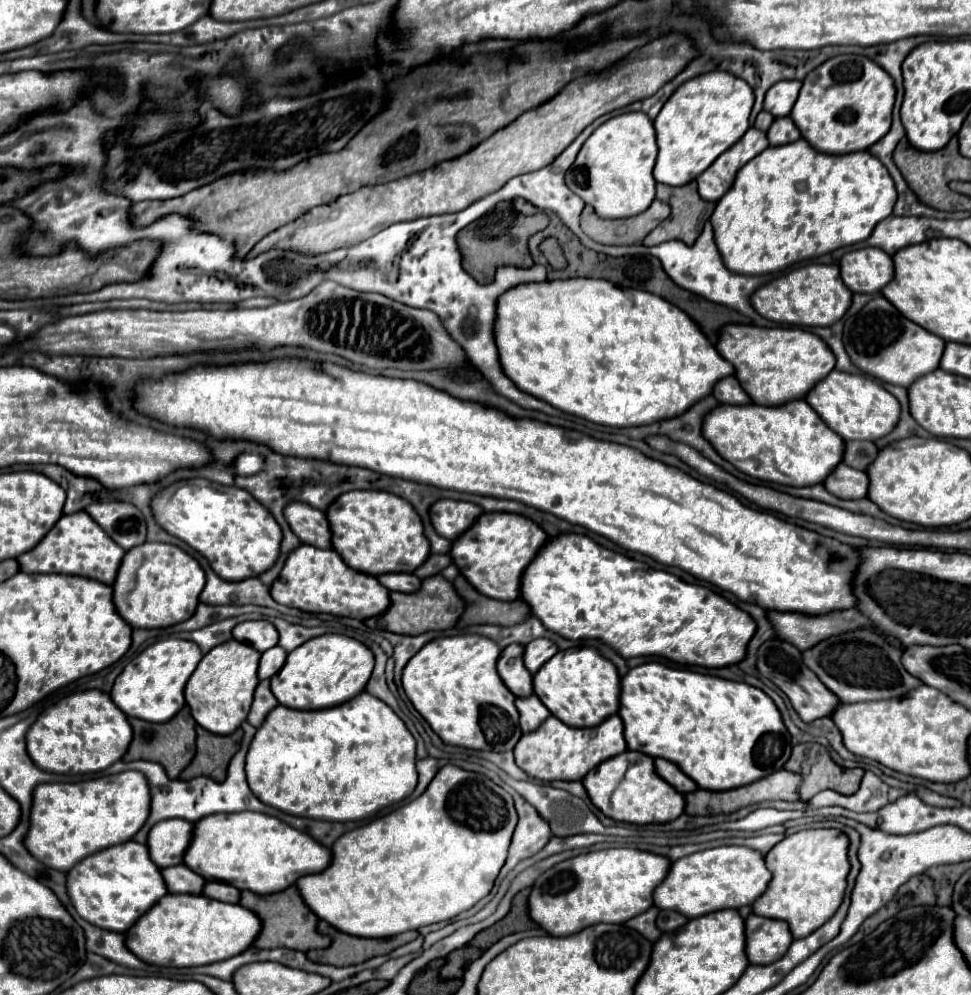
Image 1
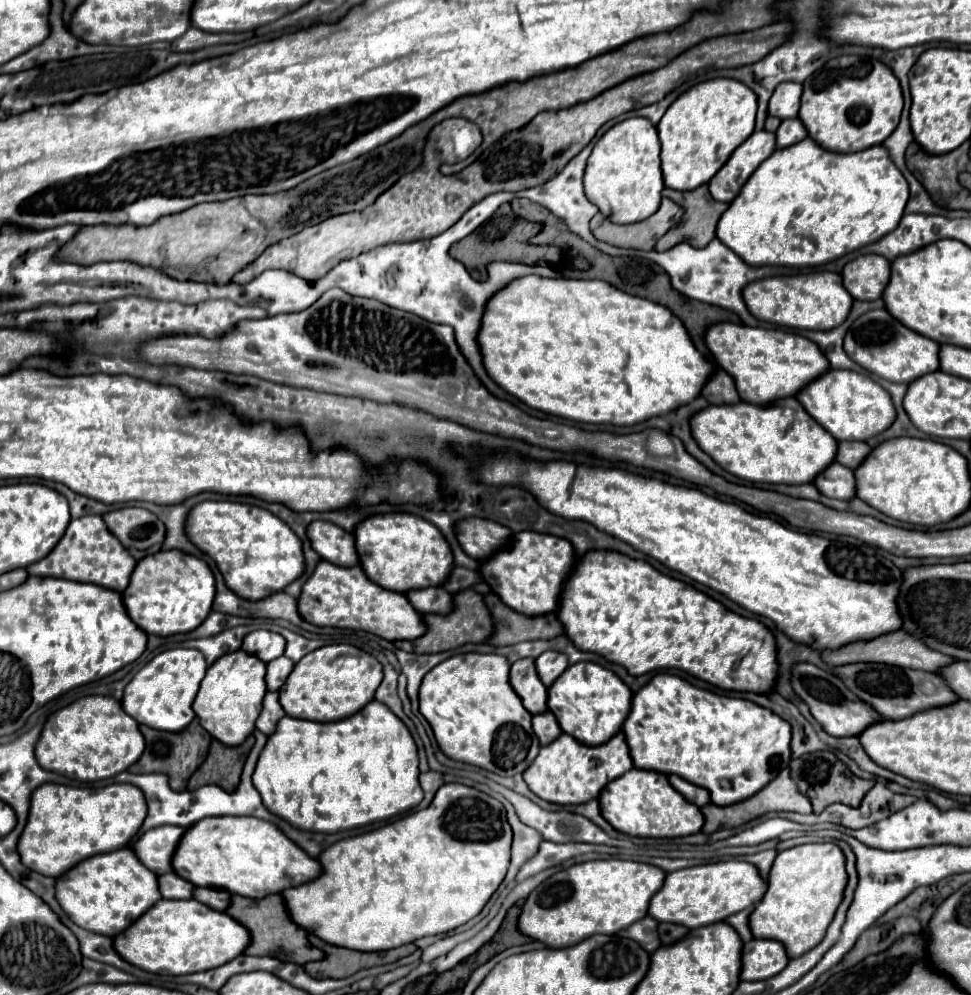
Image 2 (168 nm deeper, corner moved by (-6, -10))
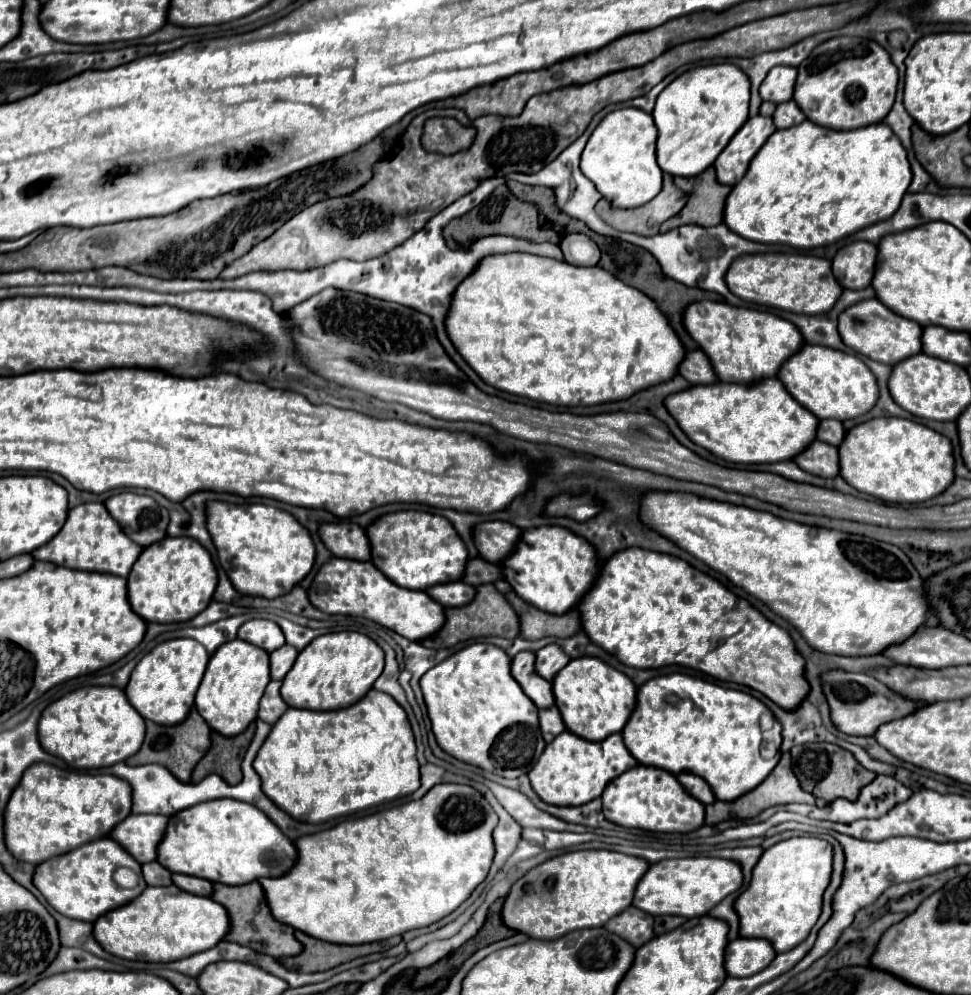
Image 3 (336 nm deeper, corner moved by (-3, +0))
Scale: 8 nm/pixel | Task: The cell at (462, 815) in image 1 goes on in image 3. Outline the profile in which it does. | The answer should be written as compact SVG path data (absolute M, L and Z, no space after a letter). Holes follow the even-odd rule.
M439 783L437 787L429 789L429 793L417 801L407 801L403 805L397 807L389 807L383 809L379 813L361 817L361 819L351 819L351 821L343 821L333 829L315 833L315 835L305 835L299 841L295 841L297 847L297 867L293 871L289 871L289 875L277 877L277 879L259 879L259 883L265 889L267 895L267 903L271 907L271 913L275 915L277 921L287 923L295 929L301 929L305 933L309 933L315 939L323 939L329 943L343 943L343 945L359 945L359 943L371 943L371 941L383 941L389 939L393 935L403 935L409 929L419 929L419 927L427 927L439 919L443 919L445 915L449 915L451 911L455 911L463 901L469 899L469 895L473 893L473 889L485 881L493 857L495 857L495 843L493 843L493 829L497 827L497 813L493 811L493 807L489 805L489 801L473 787L469 785L457 785L457 783Z

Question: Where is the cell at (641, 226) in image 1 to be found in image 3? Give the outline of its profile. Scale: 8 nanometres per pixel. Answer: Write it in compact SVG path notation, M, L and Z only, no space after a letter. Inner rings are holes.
M665 175L661 193L657 195L657 199L645 203L645 207L615 209L609 205L609 201L601 199L595 205L595 211L607 225L611 225L617 231L629 231L635 235L649 237L659 233L659 225L669 217L677 215L685 203L687 203L687 195L673 185L671 175Z

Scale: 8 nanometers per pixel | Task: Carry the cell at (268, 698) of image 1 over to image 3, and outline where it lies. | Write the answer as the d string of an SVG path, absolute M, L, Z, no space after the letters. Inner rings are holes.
M271 681L265 689L265 695L261 697L261 707L259 707L259 719L265 721L265 723L275 723L283 711L287 709L285 701L281 699L279 695L279 687L281 687L281 681Z

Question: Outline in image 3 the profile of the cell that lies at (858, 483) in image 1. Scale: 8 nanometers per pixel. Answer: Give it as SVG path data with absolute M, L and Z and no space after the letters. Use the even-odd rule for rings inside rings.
M815 441L811 443L811 447L807 447L797 459L795 463L817 477L837 477L839 475L839 451L837 447L823 443L823 441Z

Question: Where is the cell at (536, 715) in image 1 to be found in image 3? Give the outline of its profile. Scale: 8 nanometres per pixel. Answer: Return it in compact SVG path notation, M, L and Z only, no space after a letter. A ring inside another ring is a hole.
M555 705L547 709L539 709L539 723L541 723L541 735L545 743L551 743L561 731L565 731L565 723Z

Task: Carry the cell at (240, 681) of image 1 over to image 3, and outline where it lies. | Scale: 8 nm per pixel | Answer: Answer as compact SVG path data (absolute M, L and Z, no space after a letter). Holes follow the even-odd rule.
M233 639L211 655L195 695L195 707L211 729L225 737L235 737L243 733L251 721L257 719L259 699L269 681L269 653L241 639Z

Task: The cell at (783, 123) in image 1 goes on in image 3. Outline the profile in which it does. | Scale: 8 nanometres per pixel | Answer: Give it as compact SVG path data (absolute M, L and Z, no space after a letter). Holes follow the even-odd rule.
M789 101L789 103L779 103L777 105L777 111L773 113L773 123L777 129L787 129L787 127L793 127L797 123L803 123L805 121L805 115L803 111L797 107L795 101Z

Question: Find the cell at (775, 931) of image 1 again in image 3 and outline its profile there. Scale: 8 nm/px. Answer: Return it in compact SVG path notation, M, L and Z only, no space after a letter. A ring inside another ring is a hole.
M739 937L731 941L725 951L727 975L749 977L753 973L759 973L773 961L775 955L777 953L767 939Z

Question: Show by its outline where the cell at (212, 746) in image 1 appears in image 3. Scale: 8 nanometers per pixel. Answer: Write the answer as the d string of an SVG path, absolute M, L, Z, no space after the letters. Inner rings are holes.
M253 725L237 737L223 737L217 731L211 733L211 747L205 757L193 769L193 783L199 783L209 773L221 775L229 785L237 785L241 781L241 761L253 737Z

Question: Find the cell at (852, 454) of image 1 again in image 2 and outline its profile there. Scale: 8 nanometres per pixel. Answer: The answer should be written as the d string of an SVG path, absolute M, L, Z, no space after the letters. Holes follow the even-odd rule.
M838 441L838 455L836 455L836 461L850 467L850 469L856 469L864 457L870 453L870 447L866 443L858 443L858 441Z

